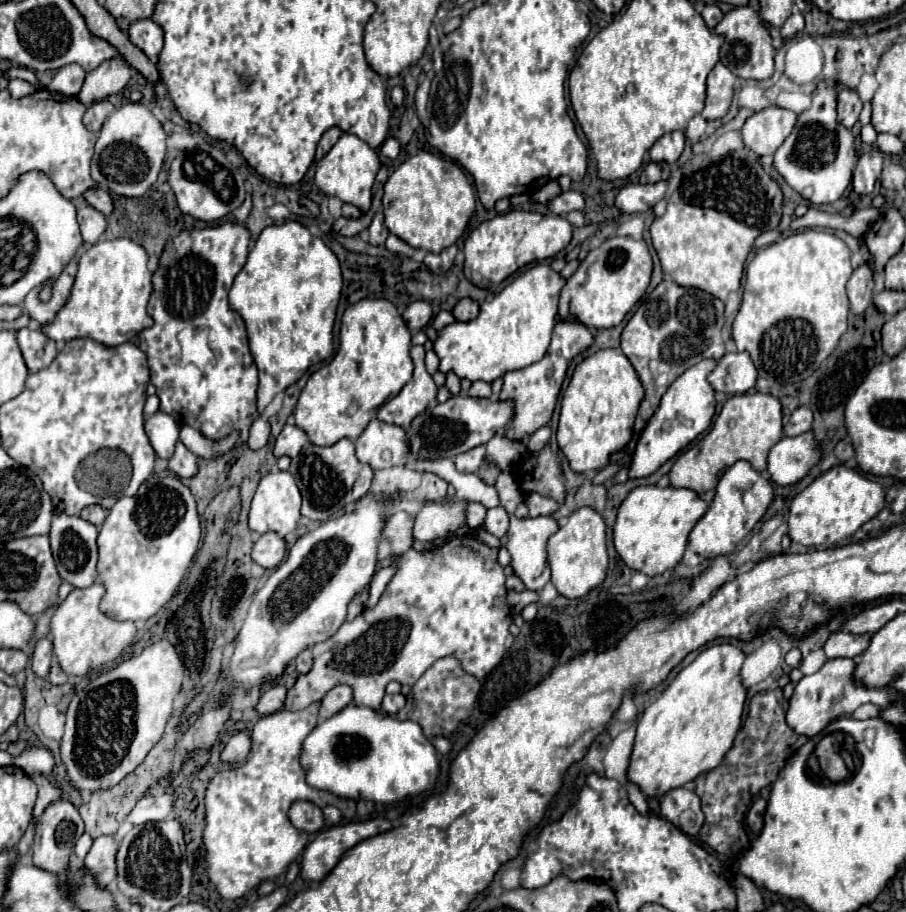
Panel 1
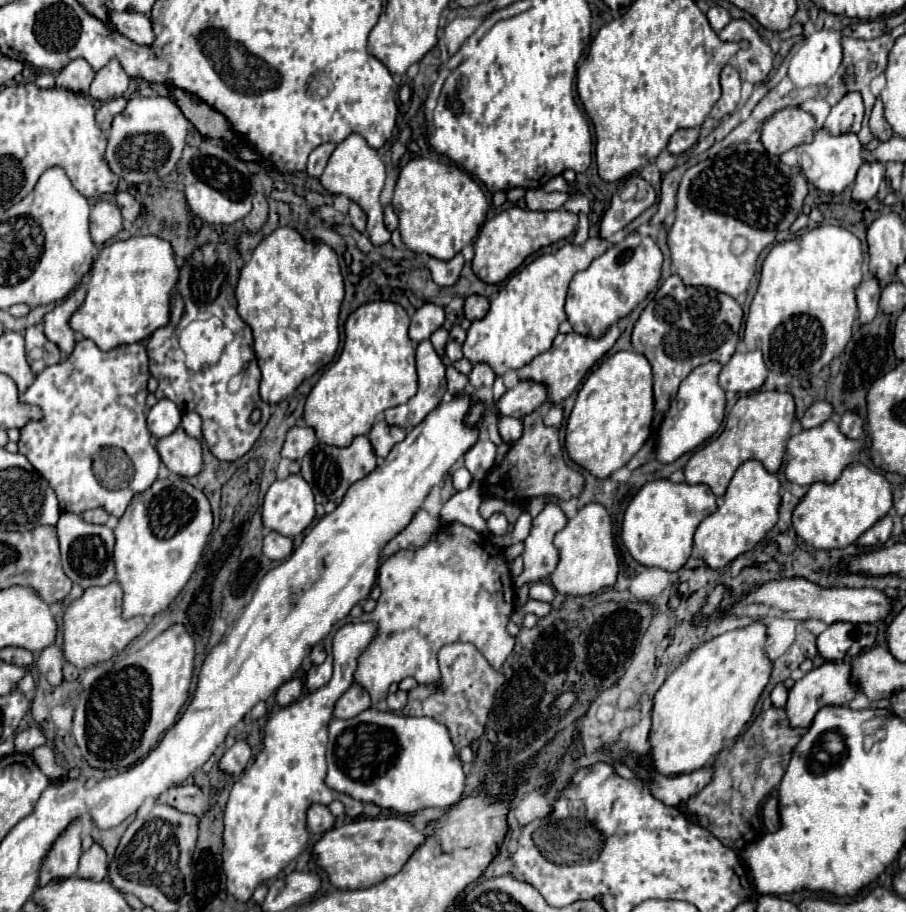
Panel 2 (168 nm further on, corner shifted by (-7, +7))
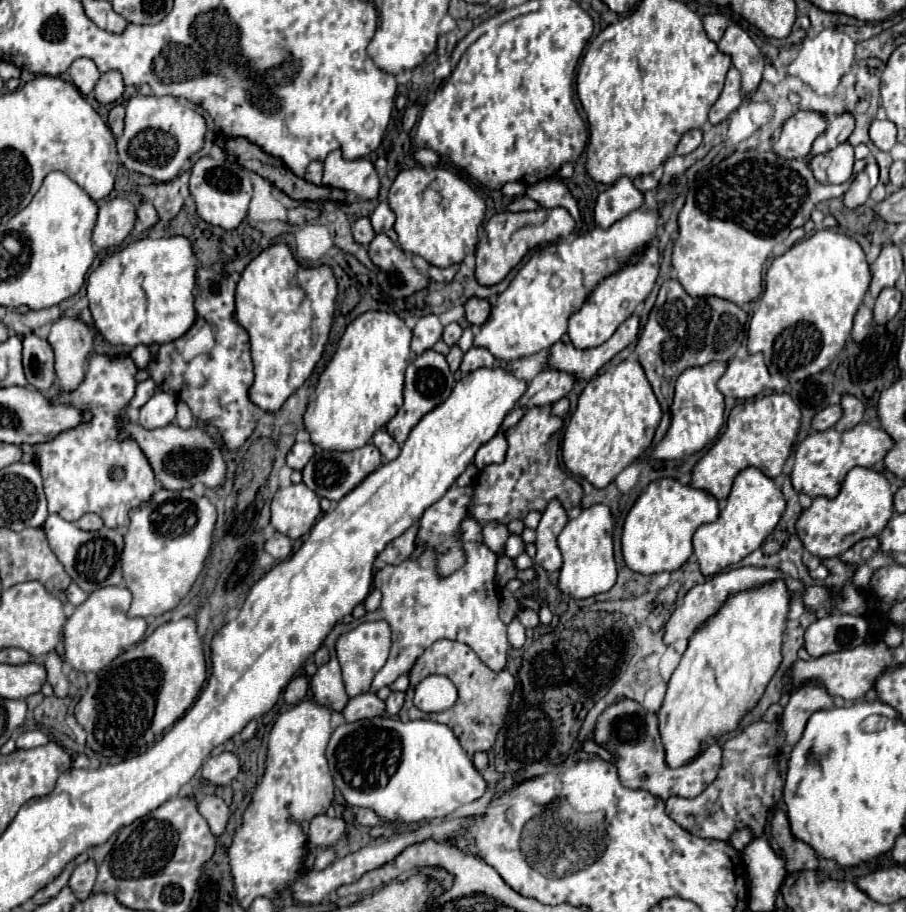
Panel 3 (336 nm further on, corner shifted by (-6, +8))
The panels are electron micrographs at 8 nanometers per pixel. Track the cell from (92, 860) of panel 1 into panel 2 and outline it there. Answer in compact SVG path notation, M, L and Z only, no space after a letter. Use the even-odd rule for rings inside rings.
M93 844L87 852L83 852L79 860L79 878L89 878L89 880L105 880L107 878L107 852L103 850L101 844Z

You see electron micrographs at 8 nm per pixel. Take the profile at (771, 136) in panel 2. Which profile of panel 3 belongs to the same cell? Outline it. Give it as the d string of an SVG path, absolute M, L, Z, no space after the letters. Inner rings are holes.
M796 111L782 127L774 151L786 159L802 159L810 153L812 143L826 131L826 119L816 111Z

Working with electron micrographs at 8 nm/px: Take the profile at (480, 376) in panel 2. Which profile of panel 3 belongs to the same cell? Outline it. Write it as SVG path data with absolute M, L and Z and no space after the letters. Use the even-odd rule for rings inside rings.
M470 347L466 353L464 353L464 359L462 359L462 365L460 365L460 371L462 373L470 373L470 371L476 371L480 367L494 367L494 355L484 349L484 347Z

